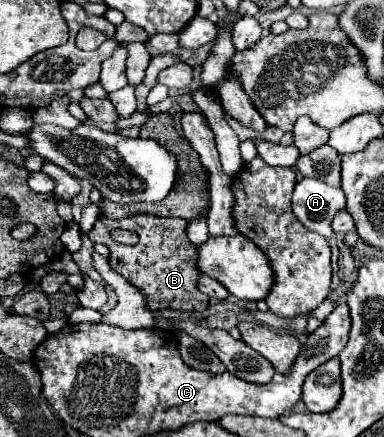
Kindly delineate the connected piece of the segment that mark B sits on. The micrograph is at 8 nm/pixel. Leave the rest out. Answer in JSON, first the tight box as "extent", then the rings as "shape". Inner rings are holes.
{"extent":[87,214,209,312],"shape":[[[131,214],[121,220],[99,218],[87,236],[91,238],[91,242],[101,242],[111,250],[111,256],[109,256],[111,268],[145,296],[149,310],[173,308],[173,310],[203,312],[209,306],[209,296],[201,294],[195,288],[195,280],[199,278],[199,270],[195,268],[197,248],[187,240],[185,226],[187,226],[187,222],[181,218]],[[115,228],[137,232],[139,242],[135,246],[123,246],[123,244],[113,242],[109,232]]]}

